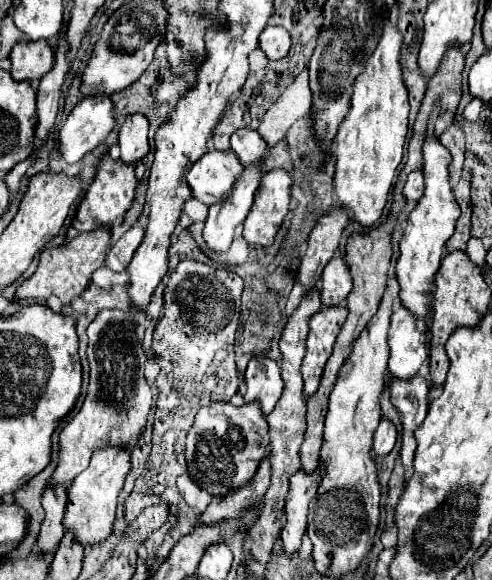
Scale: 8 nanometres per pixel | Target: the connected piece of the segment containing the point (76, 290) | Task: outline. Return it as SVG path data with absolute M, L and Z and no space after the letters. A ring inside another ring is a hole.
M96 228L92 232L78 234L72 242L66 242L62 246L46 248L40 254L40 264L38 264L36 272L18 288L16 298L58 296L62 300L62 304L70 304L88 286L92 272L104 264L104 258L108 254L108 246L110 246L110 230L108 228Z

